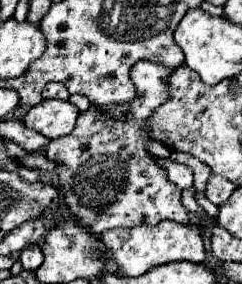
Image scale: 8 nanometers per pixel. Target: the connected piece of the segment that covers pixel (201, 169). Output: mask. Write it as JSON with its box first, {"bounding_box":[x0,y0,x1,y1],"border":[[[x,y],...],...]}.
{"bounding_box":[170,150,212,188],"border":[[[172,150],[170,160],[180,162],[180,164],[186,164],[194,172],[194,186],[196,188],[204,188],[206,182],[208,182],[208,176],[212,176],[212,170],[208,166],[204,166],[204,162],[200,162],[198,158],[192,158],[190,154],[180,154],[178,150],[176,152]]]}

